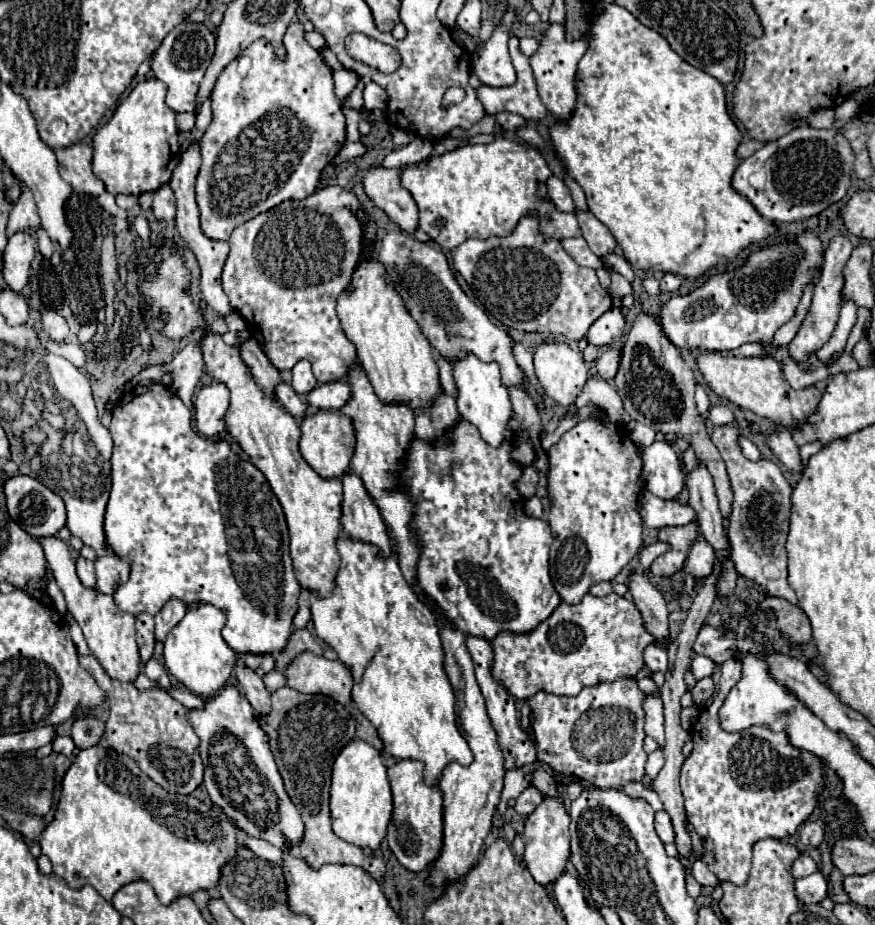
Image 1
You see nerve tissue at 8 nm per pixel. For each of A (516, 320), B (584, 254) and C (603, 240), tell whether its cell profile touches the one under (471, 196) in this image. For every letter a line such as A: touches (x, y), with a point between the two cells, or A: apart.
A: touches (496, 235)
B: touches (570, 237)
C: touches (578, 224)

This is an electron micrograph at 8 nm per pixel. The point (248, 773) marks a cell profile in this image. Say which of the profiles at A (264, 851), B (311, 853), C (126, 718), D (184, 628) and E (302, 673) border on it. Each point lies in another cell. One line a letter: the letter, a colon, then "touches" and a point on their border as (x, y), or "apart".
A: touches (260, 837)
B: touches (282, 779)
C: touches (198, 746)
D: touches (215, 693)
E: apart

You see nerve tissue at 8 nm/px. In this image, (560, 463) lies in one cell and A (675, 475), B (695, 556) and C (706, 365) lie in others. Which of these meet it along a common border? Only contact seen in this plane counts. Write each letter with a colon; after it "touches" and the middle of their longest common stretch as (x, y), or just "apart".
A: touches (641, 469)
B: apart
C: apart

